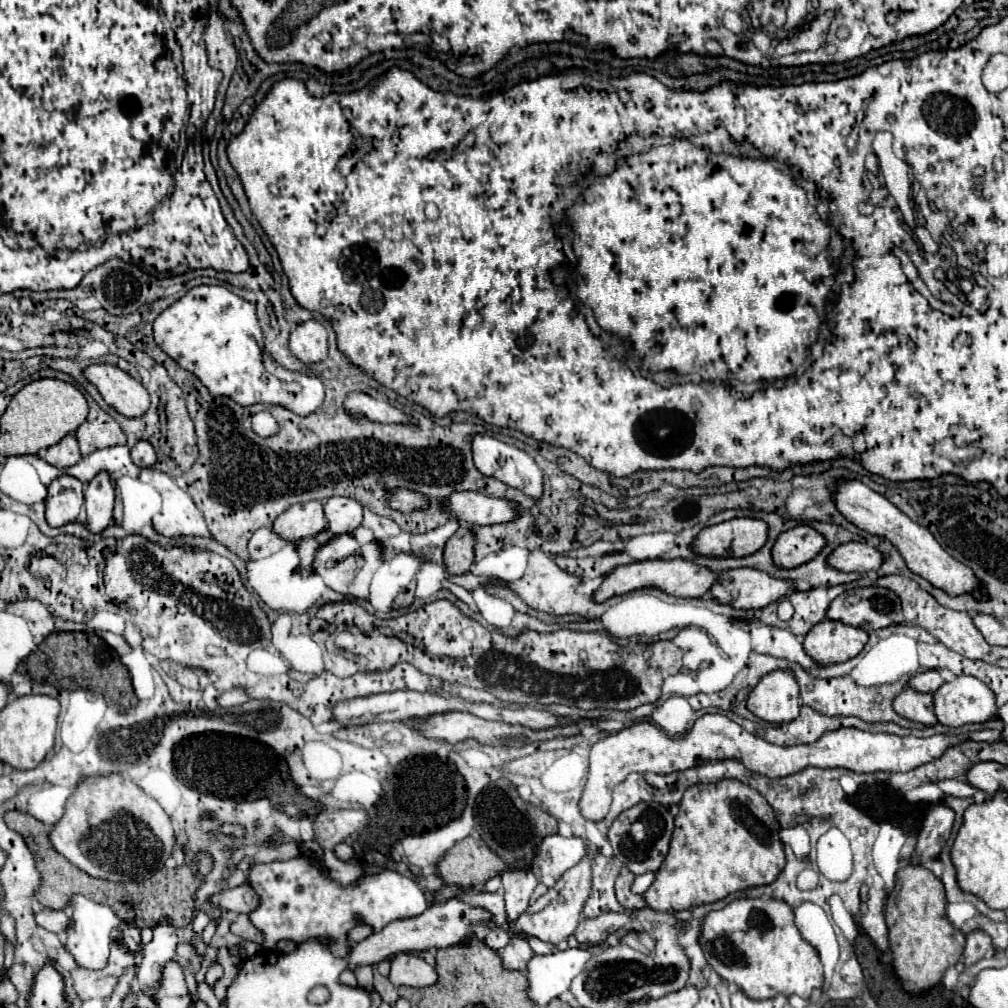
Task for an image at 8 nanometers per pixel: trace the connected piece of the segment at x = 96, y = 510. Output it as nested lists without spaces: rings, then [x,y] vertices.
[[[106,470],[98,472],[86,490],[86,510],[88,510],[88,528],[92,532],[102,532],[112,522],[114,508],[114,482]]]

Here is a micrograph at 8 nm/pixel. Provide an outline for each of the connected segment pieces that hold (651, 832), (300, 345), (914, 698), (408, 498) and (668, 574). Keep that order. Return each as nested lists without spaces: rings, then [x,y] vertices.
[[[640,802],[624,810],[608,830],[608,842],[614,848],[614,858],[618,858],[630,872],[644,874],[648,870],[656,872],[668,854],[668,842],[674,830],[672,814],[658,802]]]
[[[318,320],[298,324],[290,332],[290,350],[302,362],[320,362],[328,356],[326,328]]]
[[[904,686],[902,692],[894,698],[892,706],[894,706],[896,714],[900,714],[908,720],[914,720],[914,722],[920,722],[920,724],[926,724],[926,726],[936,724],[930,694],[922,694],[922,692],[912,690],[910,686]]]
[[[396,490],[392,492],[392,508],[396,510],[416,510],[416,508],[424,508],[428,506],[428,500],[422,494],[410,492],[410,490]]]
[[[656,558],[656,560],[642,560],[642,562],[634,562],[634,564],[626,564],[626,566],[618,566],[616,570],[612,570],[608,574],[608,578],[604,580],[604,584],[594,592],[594,600],[602,602],[610,596],[616,596],[616,594],[626,594],[626,592],[632,592],[632,590],[638,590],[638,588],[646,588],[646,586],[652,586],[652,588],[660,588],[668,594],[676,594],[676,596],[682,596],[682,598],[690,598],[690,596],[704,596],[710,592],[710,588],[718,582],[720,574],[718,572],[712,572],[710,568],[706,566],[698,566],[690,560],[684,560],[684,558],[674,558],[674,560],[662,560],[662,558]]]

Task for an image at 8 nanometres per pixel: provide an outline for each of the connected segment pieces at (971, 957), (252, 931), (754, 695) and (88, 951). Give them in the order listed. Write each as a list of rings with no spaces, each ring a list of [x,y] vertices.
[[[972,930],[966,934],[966,946],[964,946],[964,964],[970,966],[984,958],[992,950],[992,938],[984,930]]]
[[[238,914],[238,918],[232,922],[230,930],[232,930],[234,934],[242,936],[244,940],[256,940],[256,934],[258,934],[258,930],[250,924],[250,920],[248,920],[246,914]]]
[[[790,670],[766,674],[748,696],[748,708],[766,722],[790,722],[800,714],[800,688]]]
[[[80,894],[70,896],[68,906],[70,906],[70,924],[66,928],[66,944],[64,944],[66,950],[74,956],[78,966],[94,968],[94,970],[104,968],[110,952],[110,930],[120,926],[124,920],[110,906],[96,904]]]

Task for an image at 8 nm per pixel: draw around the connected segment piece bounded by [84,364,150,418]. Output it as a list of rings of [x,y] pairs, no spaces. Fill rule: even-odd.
[[[92,364],[84,370],[84,376],[98,388],[104,402],[126,418],[142,416],[150,406],[146,388],[114,364]]]

